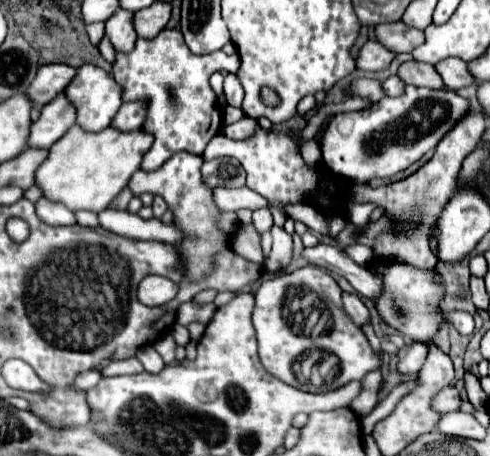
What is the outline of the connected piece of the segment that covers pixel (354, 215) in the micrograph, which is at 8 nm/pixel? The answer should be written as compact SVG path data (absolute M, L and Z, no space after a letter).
M356 204L348 210L346 218L356 226L364 226L364 224L368 224L368 216L372 214L374 208L376 208L374 204Z

